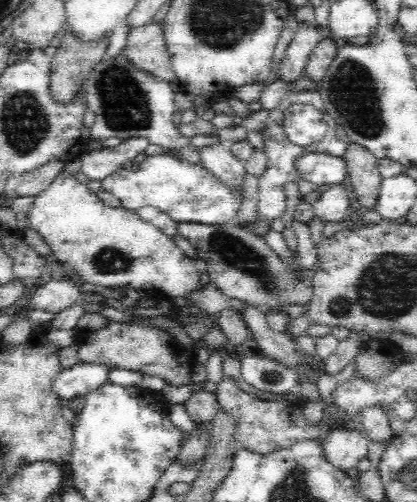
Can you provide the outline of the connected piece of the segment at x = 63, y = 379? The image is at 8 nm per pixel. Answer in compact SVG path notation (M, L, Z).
M78 362L63 369L52 384L52 391L60 398L73 400L101 388L109 380L109 371L104 364Z

